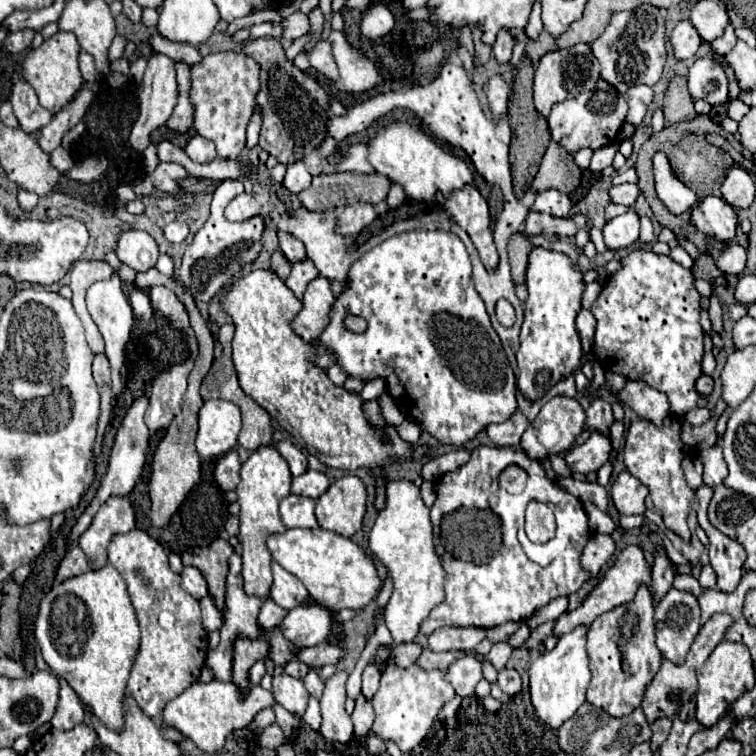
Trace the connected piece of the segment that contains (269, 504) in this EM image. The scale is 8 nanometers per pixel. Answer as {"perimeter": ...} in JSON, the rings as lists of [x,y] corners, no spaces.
{"perimeter":[[[264,445],[260,449],[256,449],[244,463],[240,469],[240,485],[236,487],[236,495],[238,495],[238,503],[240,503],[240,543],[244,547],[242,559],[244,559],[244,589],[248,595],[256,595],[256,597],[266,597],[268,589],[272,585],[272,571],[270,571],[270,563],[272,563],[272,555],[266,547],[266,539],[272,533],[284,533],[286,527],[280,521],[278,515],[278,503],[290,495],[290,483],[292,483],[292,475],[290,475],[290,467],[286,463],[286,459],[276,451],[274,445]]]}

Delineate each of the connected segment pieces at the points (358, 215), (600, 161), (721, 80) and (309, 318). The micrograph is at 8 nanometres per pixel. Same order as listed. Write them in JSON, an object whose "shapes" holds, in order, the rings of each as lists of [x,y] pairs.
{"shapes":[[[[356,203],[348,205],[340,211],[338,217],[338,231],[346,237],[360,233],[364,227],[368,227],[376,219],[376,205],[372,203]]],[[[610,143],[610,145],[606,145],[604,149],[594,151],[594,157],[592,157],[590,169],[592,169],[592,171],[602,171],[604,167],[612,165],[612,159],[614,159],[616,151],[618,151],[618,143]]],[[[696,59],[688,73],[688,91],[694,101],[704,99],[710,105],[724,103],[728,97],[728,81],[722,65],[714,59]]],[[[326,277],[312,279],[304,291],[300,313],[290,321],[292,329],[304,341],[318,341],[328,323],[328,313],[334,299],[336,297],[330,291],[330,281]]]]}

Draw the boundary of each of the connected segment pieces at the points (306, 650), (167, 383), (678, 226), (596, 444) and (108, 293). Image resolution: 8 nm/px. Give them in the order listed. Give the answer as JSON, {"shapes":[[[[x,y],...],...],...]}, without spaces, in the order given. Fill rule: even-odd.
{"shapes":[[[[324,643],[324,645],[314,645],[314,647],[300,647],[294,657],[306,665],[328,665],[328,663],[338,663],[338,659],[344,655],[340,645]]],[[[190,335],[186,337],[190,357],[184,363],[178,363],[166,371],[162,371],[154,381],[150,389],[150,405],[146,411],[146,425],[150,431],[168,427],[170,421],[180,413],[182,409],[182,395],[186,391],[186,379],[194,367],[194,361],[198,357],[196,339]]],[[[674,125],[674,127],[664,127],[664,131],[660,131],[660,133],[654,133],[654,135],[642,145],[642,149],[640,149],[640,153],[638,153],[638,161],[636,161],[638,187],[640,187],[640,190],[646,197],[646,201],[648,201],[651,206],[654,212],[654,219],[656,219],[662,227],[668,227],[668,229],[672,229],[674,233],[680,233],[680,235],[688,237],[688,239],[696,245],[696,249],[698,249],[698,259],[696,259],[694,265],[692,265],[692,273],[694,273],[698,279],[712,281],[712,279],[719,277],[722,273],[720,269],[716,267],[716,261],[712,259],[712,255],[706,255],[706,237],[704,237],[702,233],[698,233],[698,231],[688,223],[688,215],[690,215],[690,213],[672,215],[657,197],[653,180],[652,159],[650,159],[656,151],[664,151],[664,153],[666,153],[666,157],[668,157],[668,161],[670,161],[670,165],[672,165],[674,175],[676,175],[684,185],[688,185],[688,187],[696,193],[698,201],[702,201],[702,199],[708,197],[708,195],[716,195],[716,197],[721,198],[720,183],[722,183],[726,171],[734,165],[734,159],[732,159],[724,149],[720,149],[720,147],[708,143],[704,137],[700,137],[700,135],[696,135],[696,133],[686,133],[686,131],[682,129],[682,125]]],[[[592,433],[582,445],[570,449],[564,457],[566,465],[570,467],[572,473],[592,473],[598,471],[610,457],[610,441],[606,435],[600,433]]],[[[110,253],[108,255],[108,263],[112,265],[112,269],[116,269],[116,273],[112,273],[110,279],[104,279],[104,281],[98,281],[94,283],[90,289],[88,289],[88,295],[86,295],[86,303],[88,303],[88,311],[94,319],[94,323],[98,325],[102,337],[104,337],[104,343],[106,343],[106,357],[110,361],[110,367],[112,367],[112,397],[116,399],[124,387],[124,381],[122,381],[122,375],[120,375],[120,369],[122,369],[122,363],[124,363],[124,347],[130,339],[130,331],[132,331],[132,325],[134,325],[134,313],[132,313],[132,307],[126,299],[126,295],[122,293],[122,281],[120,281],[120,265],[122,261],[116,257],[116,253]]]]}

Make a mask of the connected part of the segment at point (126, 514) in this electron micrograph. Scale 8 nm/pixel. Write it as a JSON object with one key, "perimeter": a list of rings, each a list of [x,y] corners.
{"perimeter":[[[110,497],[96,513],[92,525],[78,537],[78,545],[88,557],[90,569],[102,569],[108,561],[106,549],[116,533],[134,529],[134,509],[128,497]]]}

